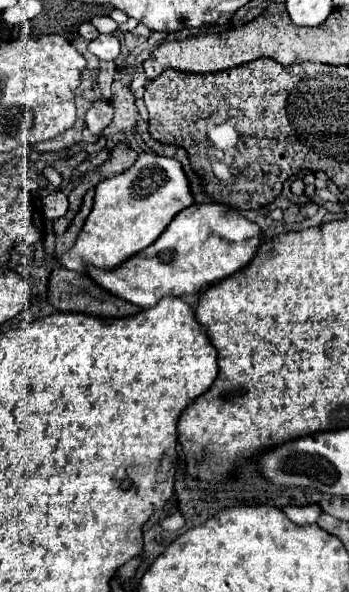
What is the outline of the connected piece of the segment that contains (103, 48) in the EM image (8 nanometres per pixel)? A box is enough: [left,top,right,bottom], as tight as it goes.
[89,34,119,60]

